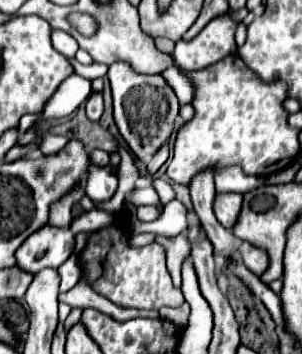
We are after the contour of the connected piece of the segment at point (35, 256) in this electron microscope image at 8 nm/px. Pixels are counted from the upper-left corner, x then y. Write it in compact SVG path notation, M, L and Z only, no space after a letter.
M51 227L39 229L17 249L17 263L29 273L37 273L45 267L57 269L63 265L75 251L75 233L69 227Z

